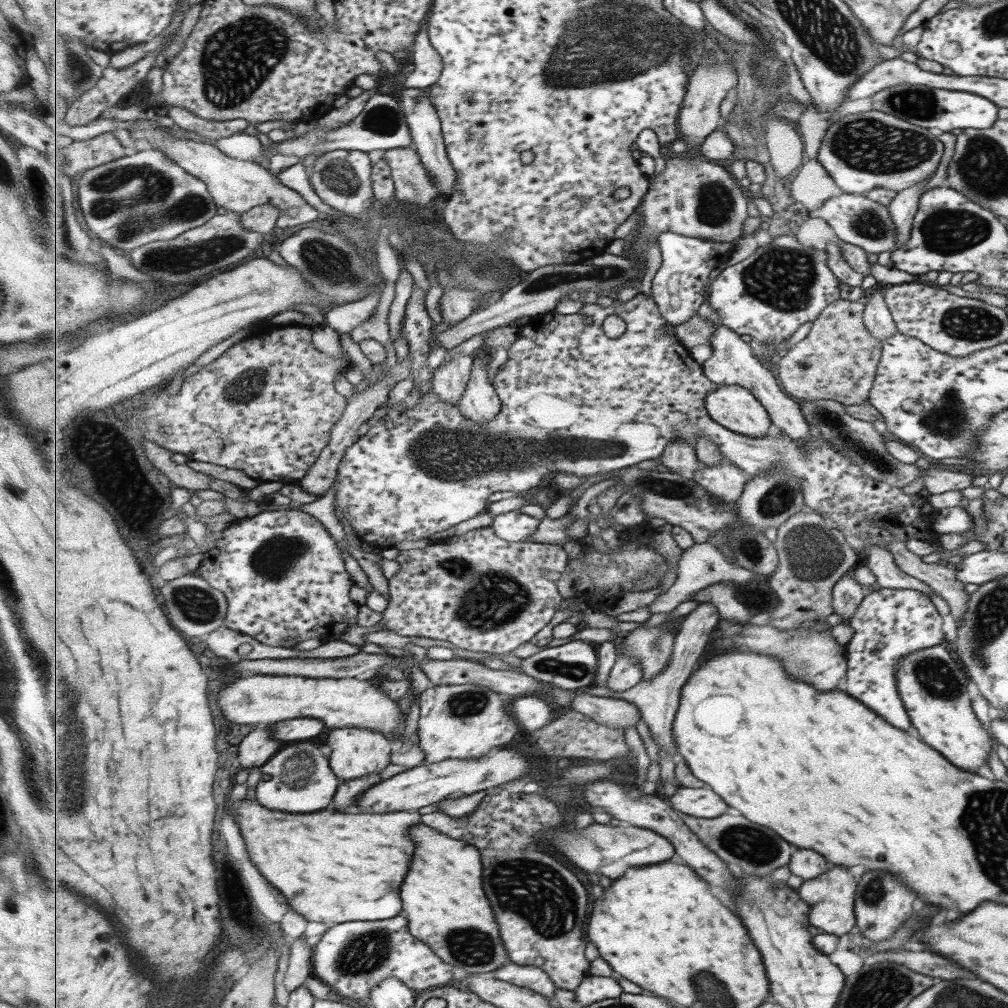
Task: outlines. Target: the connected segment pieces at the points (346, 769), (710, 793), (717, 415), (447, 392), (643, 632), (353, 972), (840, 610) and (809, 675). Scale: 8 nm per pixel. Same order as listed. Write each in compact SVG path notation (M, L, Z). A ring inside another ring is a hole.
M359 727L333 729L328 736L327 745L332 749L329 759L333 772L343 781L380 775L391 764L393 748L389 738L371 729Z
M711 787L680 789L670 798L669 804L683 815L712 820L726 814L729 805Z
M739 385L718 386L705 399L709 414L715 422L729 430L751 438L763 438L769 434L772 418L764 403L747 387Z
M459 356L449 362L441 364L435 369L432 382L432 391L441 396L443 402L459 402L468 390L469 379L472 377L474 356Z
M667 624L639 625L624 637L624 652L638 658L644 677L651 680L662 674L671 662L676 645L676 630Z
M397 915L376 921L351 921L331 926L323 935L323 940L313 949L313 975L333 987L333 990L345 998L351 998L360 1004L371 1004L372 990L386 978L400 978L416 992L445 987L454 984L455 968L445 962L427 943L417 939L409 928L408 917Z
M850 569L837 579L832 586L831 609L835 614L839 614L843 624L848 624L848 620L853 616L861 603L865 593L863 586L852 579Z
M752 625L733 637L734 648L745 645L751 652L768 654L778 658L784 669L792 678L808 682L820 692L837 688L842 676L846 673L846 650L844 645L837 643L829 631L823 629L802 630L791 629L782 631L773 625Z

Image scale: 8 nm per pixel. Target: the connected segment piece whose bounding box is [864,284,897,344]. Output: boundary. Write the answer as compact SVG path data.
M875 284L872 287L864 310L865 327L868 328L869 332L872 332L873 339L877 339L880 344L886 337L897 333L891 313L883 298L884 289L885 287L880 284Z

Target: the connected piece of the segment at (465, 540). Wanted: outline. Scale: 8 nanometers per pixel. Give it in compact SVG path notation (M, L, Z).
M491 526L484 529L477 529L461 536L449 537L445 540L435 541L423 549L399 550L399 555L395 560L401 563L401 570L393 577L388 579L389 582L389 598L390 604L387 610L383 612L381 621L373 627L361 627L359 625L352 626L340 638L345 642L350 642L362 647L365 644L363 636L367 632L379 632L379 630L391 630L401 636L423 636L425 638L433 638L435 640L445 640L454 644L457 648L463 650L471 650L473 652L487 652L491 654L510 653L515 648L519 648L521 644L533 640L541 630L552 623L556 612L563 602L564 596L561 596L559 586L555 581L545 578L545 570L559 570L563 564L569 561L567 550L560 544L534 543L527 540L526 542L509 542L500 535L496 534L496 530Z

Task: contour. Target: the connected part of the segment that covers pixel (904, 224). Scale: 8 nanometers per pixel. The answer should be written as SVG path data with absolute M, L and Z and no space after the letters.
M924 180L905 190L900 190L886 206L895 227L896 241L893 249L903 246L906 239L909 238L912 218L918 205L918 198L921 196L919 190L921 190L921 186L925 186L927 181Z

